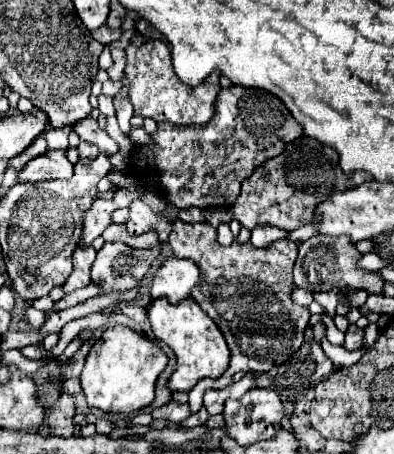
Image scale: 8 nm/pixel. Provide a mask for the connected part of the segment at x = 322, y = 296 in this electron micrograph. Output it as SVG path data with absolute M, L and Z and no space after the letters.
M332 289L330 293L318 293L318 295L314 295L314 299L326 309L326 313L330 317L336 315L336 295L338 295L338 289Z

